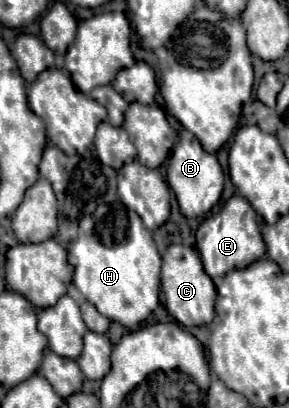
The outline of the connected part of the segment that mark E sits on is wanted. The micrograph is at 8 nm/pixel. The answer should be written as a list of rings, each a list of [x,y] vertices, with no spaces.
[[[240,195],[230,197],[217,212],[202,221],[196,231],[196,247],[200,251],[204,270],[210,277],[222,277],[232,269],[242,269],[252,261],[262,259],[266,253],[266,247],[256,223],[256,213],[252,205]]]

